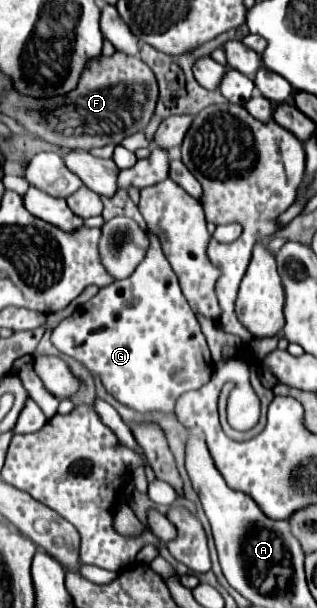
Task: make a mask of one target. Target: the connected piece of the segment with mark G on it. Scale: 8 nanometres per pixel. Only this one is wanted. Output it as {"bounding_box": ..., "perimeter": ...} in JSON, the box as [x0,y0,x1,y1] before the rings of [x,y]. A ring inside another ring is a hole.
{"bounding_box":[52,232,212,410],"perimeter":[[[148,232],[150,248],[132,276],[124,280],[116,280],[110,286],[100,288],[100,292],[88,300],[84,306],[74,310],[72,316],[64,318],[52,330],[52,344],[66,356],[82,362],[94,376],[100,376],[104,388],[122,404],[138,410],[174,410],[174,404],[180,394],[188,390],[202,388],[212,374],[212,358],[206,344],[206,338],[200,330],[200,322],[192,312],[188,300],[184,298],[178,278],[166,262],[162,252],[162,242],[154,232]]]}

